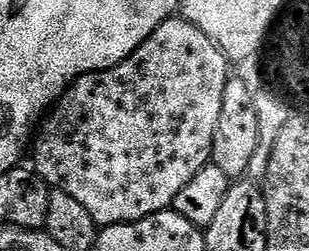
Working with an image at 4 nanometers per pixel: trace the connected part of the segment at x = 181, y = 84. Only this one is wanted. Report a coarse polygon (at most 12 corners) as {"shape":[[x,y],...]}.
{"shape":[[182,16],[67,86],[33,168],[100,227],[210,162],[227,57]]}

